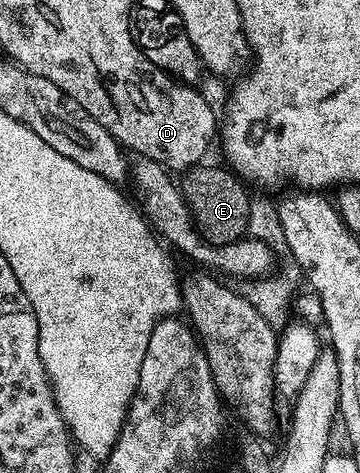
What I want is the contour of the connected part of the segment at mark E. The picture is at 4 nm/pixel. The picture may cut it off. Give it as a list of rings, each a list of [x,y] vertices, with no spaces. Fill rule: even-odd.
[[[198,166],[184,176],[184,179],[186,178],[185,187],[183,183],[185,203],[193,212],[197,229],[203,238],[213,246],[224,249],[229,243],[236,243],[238,239],[242,239],[248,234],[250,192],[242,180],[224,166],[222,166],[223,168],[205,166]]]

